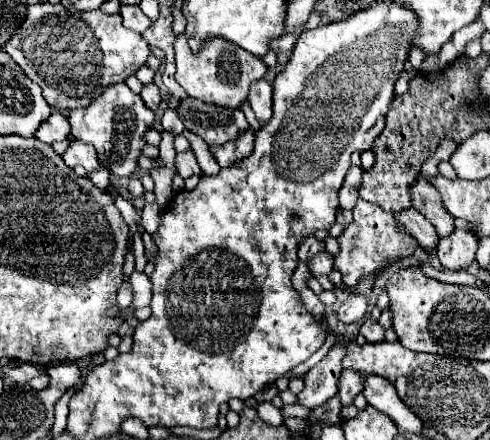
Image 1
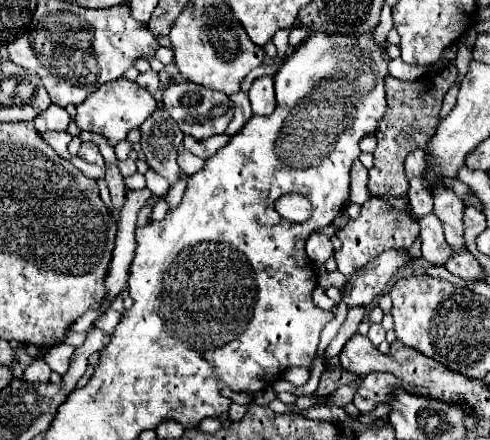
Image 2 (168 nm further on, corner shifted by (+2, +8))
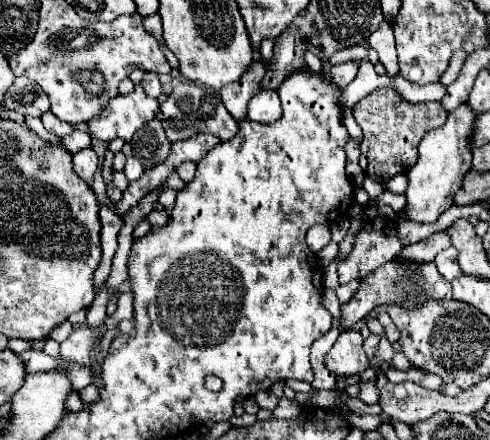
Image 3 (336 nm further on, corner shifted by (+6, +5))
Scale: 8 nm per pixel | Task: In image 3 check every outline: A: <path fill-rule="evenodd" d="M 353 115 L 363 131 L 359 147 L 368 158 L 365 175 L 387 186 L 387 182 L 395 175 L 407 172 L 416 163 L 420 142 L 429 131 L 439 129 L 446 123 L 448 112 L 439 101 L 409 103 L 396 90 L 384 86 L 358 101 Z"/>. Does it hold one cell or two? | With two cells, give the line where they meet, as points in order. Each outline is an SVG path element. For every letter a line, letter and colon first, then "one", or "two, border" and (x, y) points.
A: one

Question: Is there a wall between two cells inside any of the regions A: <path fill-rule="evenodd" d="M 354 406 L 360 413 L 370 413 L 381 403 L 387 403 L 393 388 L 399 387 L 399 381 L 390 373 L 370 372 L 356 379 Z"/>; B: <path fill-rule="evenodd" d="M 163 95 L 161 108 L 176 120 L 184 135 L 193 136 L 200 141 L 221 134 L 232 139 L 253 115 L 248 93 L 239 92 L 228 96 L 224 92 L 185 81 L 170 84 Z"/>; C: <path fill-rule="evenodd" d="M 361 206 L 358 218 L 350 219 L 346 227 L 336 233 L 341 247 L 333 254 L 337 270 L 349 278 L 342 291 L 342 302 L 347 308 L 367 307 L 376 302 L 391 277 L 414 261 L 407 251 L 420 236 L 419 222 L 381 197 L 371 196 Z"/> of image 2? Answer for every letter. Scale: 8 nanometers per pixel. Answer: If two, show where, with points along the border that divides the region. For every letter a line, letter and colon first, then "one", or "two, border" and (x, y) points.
A: one
B: two, border (229, 96), (233, 104), (233, 116), (223, 131), (224, 133)
C: two, border (406, 251), (399, 249), (382, 251), (348, 277)

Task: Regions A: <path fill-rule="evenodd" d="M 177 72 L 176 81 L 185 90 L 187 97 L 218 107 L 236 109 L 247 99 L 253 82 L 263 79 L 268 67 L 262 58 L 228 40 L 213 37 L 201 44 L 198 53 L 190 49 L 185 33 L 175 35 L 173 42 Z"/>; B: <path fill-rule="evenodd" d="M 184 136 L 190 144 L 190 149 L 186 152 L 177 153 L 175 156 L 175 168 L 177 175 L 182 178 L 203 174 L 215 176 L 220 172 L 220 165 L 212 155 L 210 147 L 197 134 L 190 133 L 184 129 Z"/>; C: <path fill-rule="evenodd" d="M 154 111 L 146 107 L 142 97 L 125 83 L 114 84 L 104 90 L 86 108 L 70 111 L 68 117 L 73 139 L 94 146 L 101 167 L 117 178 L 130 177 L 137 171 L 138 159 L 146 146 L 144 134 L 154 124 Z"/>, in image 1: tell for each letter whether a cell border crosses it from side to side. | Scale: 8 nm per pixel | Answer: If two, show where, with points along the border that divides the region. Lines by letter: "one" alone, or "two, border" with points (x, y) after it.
A: one
B: two, border (191, 148), (196, 161), (202, 173)
C: one

